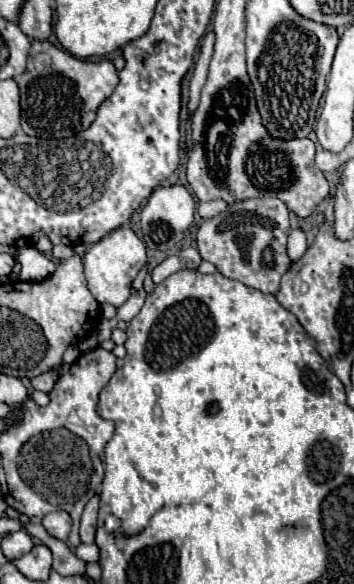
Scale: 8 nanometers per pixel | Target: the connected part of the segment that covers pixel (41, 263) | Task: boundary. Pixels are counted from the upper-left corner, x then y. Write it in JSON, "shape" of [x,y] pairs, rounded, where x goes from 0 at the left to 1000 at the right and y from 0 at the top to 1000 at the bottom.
{"shape":[[[102,423],[51,426],[45,443],[56,450],[56,478],[62,481],[96,481],[96,485],[124,481],[164,461],[164,450],[147,447],[141,440],[130,440],[124,433],[113,433]]]}

